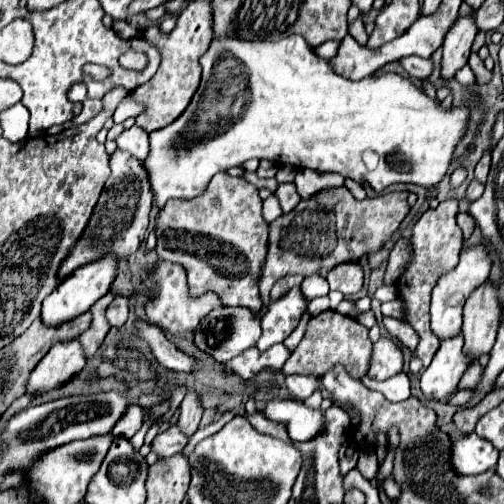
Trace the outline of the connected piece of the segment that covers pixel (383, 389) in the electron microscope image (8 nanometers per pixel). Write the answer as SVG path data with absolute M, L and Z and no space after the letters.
M396 375L396 379L390 379L390 385L384 385L380 381L374 381L370 377L362 377L360 379L368 389L376 389L380 391L388 401L392 403L398 403L398 401L404 401L410 397L410 381L406 375Z

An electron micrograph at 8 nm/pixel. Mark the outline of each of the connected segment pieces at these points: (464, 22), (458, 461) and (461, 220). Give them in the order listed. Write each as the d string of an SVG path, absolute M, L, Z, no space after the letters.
M474 13L466 17L458 17L444 37L444 55L442 55L442 75L444 79L452 79L460 67L468 63L470 47L478 33Z
M474 433L462 435L452 443L450 449L450 465L456 475L480 475L496 467L498 451L488 445L488 441L480 441Z
M458 213L458 227L462 229L464 239L468 239L468 237L472 235L472 231L474 231L474 219L472 219L472 215L468 215L468 213Z

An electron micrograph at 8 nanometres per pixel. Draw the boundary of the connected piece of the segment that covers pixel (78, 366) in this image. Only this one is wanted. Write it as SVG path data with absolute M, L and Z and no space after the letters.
M78 337L70 341L60 341L52 345L52 349L32 371L28 381L28 393L44 393L56 389L70 377L80 373L84 365L86 365L86 353Z

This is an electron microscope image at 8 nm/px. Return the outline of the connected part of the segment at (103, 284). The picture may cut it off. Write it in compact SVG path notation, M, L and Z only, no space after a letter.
M104 255L104 257L100 257L100 261L92 261L88 265L78 267L76 271L72 271L44 299L44 303L42 303L44 323L46 325L60 325L60 321L70 321L70 317L86 313L100 297L104 297L110 291L110 285L116 279L116 273L118 273L118 257L116 255Z

